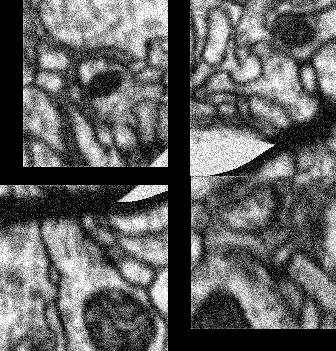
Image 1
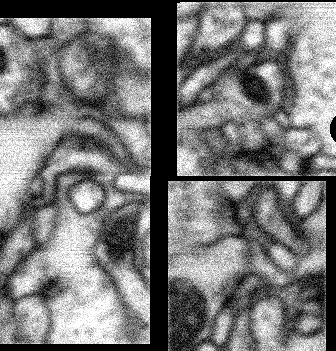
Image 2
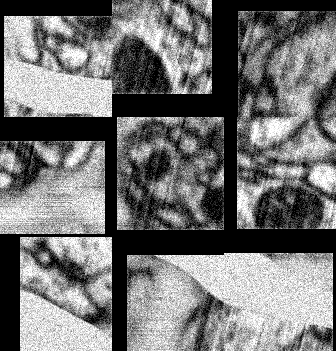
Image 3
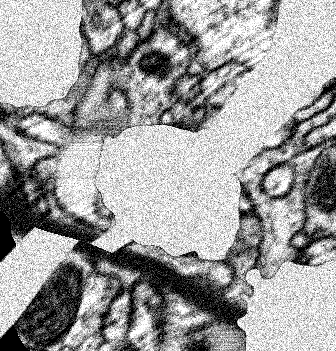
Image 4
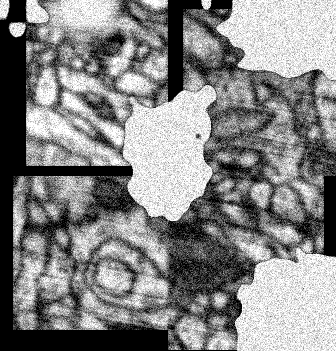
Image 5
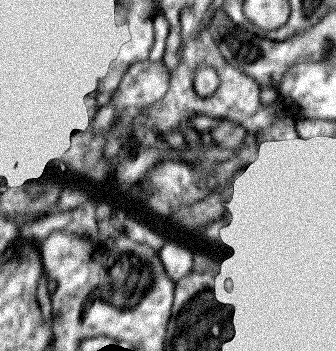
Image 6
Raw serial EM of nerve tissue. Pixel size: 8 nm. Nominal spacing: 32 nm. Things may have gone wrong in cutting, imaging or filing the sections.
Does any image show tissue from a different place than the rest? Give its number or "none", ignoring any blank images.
5

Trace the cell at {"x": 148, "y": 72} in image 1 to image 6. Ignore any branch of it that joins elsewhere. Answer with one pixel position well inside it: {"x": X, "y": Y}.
{"x": 107, "y": 117}

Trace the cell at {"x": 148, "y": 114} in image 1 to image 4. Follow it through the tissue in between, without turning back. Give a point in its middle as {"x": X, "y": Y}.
{"x": 148, "y": 78}

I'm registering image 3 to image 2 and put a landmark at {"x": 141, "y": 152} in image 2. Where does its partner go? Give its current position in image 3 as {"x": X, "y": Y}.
{"x": 197, "y": 297}

